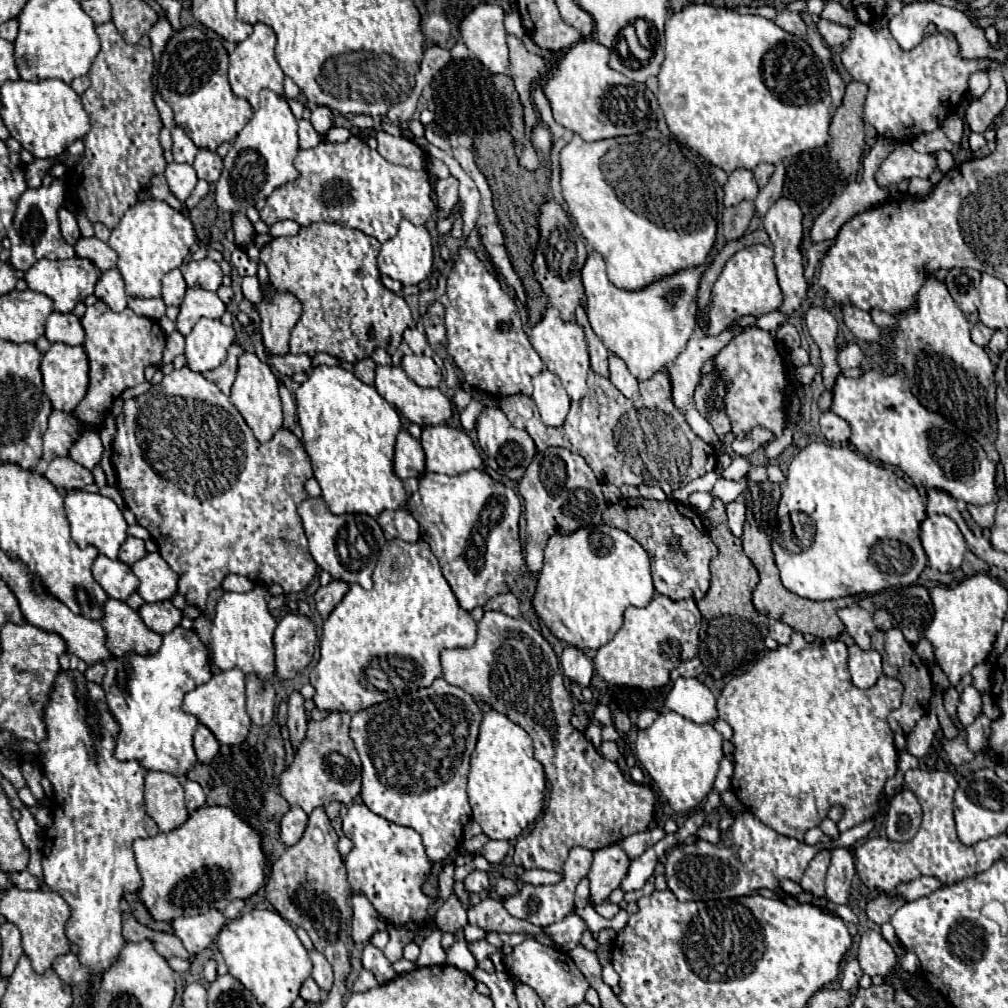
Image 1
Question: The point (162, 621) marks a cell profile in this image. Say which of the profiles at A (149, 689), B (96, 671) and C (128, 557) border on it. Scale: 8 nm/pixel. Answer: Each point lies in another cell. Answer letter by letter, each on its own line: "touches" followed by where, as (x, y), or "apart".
A: touches (171, 629)
B: apart
C: apart

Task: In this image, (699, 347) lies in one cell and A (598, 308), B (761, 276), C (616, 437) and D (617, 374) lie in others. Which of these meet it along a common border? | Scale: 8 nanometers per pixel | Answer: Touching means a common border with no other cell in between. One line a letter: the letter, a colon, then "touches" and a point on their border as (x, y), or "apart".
A: touches (683, 349)
B: touches (717, 333)
C: touches (683, 415)
D: apart

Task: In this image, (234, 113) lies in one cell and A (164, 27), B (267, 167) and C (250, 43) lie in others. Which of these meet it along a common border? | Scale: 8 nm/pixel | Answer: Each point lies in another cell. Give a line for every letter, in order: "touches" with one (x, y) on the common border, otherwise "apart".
A: touches (164, 48)
B: touches (243, 127)
C: touches (230, 84)

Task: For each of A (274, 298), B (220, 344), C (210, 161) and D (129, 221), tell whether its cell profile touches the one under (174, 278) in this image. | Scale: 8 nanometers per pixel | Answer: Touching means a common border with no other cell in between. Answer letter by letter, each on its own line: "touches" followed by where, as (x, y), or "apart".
A: apart
B: apart
C: apart
D: touches (162, 278)

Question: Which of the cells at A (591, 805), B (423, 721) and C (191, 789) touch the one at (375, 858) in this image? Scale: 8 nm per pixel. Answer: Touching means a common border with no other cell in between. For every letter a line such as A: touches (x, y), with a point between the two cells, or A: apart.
A: apart
B: touches (399, 825)
C: apart

